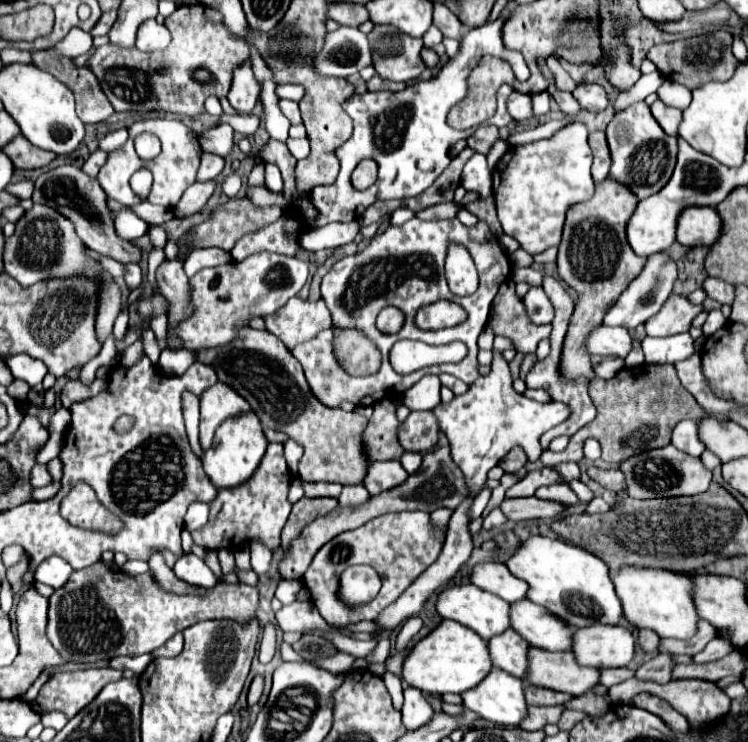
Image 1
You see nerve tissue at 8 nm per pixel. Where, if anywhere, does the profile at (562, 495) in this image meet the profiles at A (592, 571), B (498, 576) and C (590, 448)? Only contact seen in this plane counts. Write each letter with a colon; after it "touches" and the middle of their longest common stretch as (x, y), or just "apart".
A: apart
B: apart
C: apart

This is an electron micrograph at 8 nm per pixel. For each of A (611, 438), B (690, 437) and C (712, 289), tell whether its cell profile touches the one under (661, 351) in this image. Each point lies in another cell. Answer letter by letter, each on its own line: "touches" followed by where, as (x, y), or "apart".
A: touches (659, 363)
B: apart
C: apart

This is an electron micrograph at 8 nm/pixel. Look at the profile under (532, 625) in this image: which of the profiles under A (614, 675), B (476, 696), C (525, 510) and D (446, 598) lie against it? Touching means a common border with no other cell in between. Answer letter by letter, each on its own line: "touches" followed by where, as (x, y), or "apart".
A: apart
B: apart
C: apart
D: touches (509, 616)

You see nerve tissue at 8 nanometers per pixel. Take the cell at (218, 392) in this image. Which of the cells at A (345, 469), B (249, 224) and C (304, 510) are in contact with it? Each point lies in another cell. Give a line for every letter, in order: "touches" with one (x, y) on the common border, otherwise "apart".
A: touches (237, 392)
B: apart
C: apart

